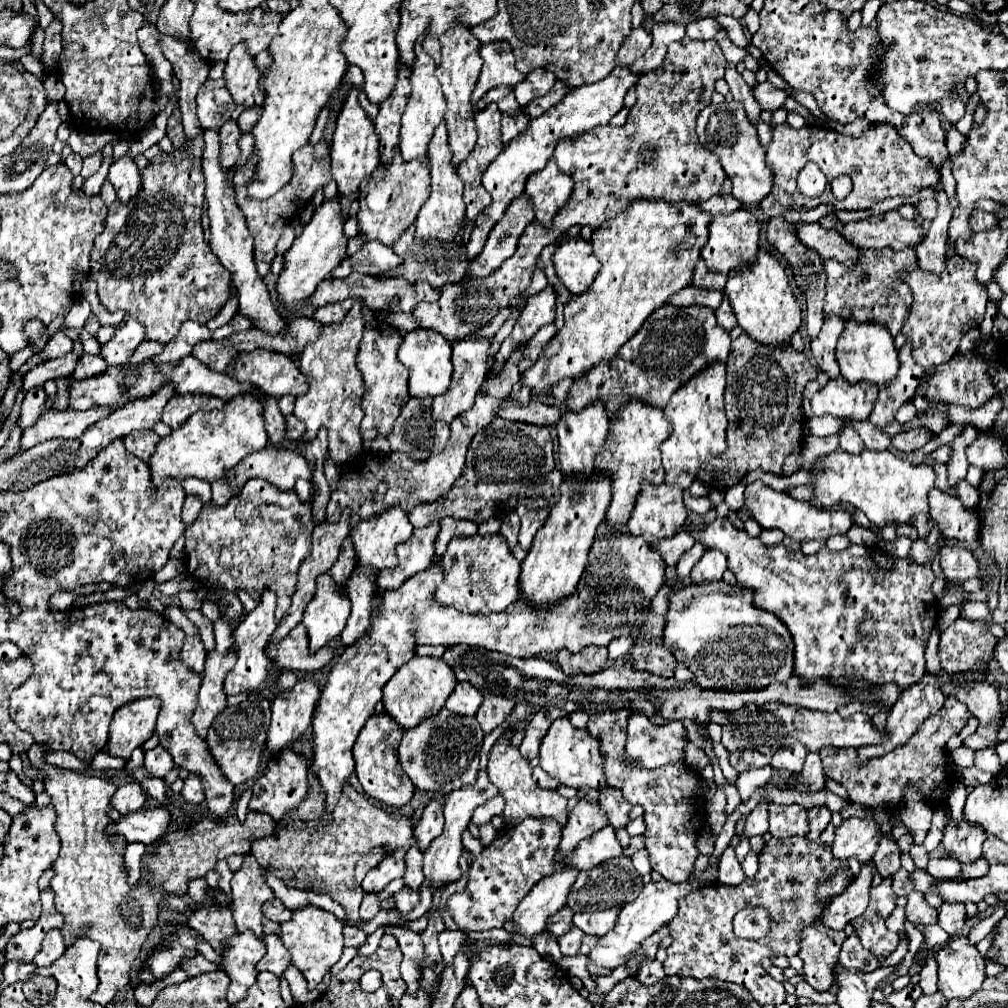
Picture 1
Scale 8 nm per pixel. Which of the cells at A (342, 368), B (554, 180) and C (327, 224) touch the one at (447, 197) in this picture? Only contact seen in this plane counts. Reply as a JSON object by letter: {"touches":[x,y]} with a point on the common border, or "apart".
{"A":"apart","B":"apart","C":"apart"}

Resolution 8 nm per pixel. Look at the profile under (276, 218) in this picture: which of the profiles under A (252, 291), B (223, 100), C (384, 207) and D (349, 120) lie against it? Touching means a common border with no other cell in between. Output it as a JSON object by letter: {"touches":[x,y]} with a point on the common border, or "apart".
{"A":{"touches":[253,244]},"B":"apart","C":"apart","D":{"touches":[329,161]}}

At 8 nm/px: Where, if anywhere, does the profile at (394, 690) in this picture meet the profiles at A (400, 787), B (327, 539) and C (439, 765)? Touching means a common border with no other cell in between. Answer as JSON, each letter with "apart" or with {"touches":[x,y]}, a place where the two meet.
{"A":{"touches":[394,720]},"B":"apart","C":{"touches":[424,720]}}

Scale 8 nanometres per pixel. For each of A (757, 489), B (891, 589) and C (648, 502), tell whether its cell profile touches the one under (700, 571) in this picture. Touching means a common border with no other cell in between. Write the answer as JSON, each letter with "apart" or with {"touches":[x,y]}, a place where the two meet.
{"A":"apart","B":{"touches":[721,552]},"C":"apart"}

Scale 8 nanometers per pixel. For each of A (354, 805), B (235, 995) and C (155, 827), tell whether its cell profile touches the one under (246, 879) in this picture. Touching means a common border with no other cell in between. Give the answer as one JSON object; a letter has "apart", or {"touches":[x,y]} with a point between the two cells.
{"A":{"touches":[258,862]},"B":{"touches":[252,931]},"C":"apart"}

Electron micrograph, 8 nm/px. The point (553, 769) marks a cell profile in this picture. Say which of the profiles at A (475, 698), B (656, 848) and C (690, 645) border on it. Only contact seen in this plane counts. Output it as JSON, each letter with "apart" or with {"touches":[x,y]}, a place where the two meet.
{"A":"apart","B":{"touches":[600,754]},"C":"apart"}

